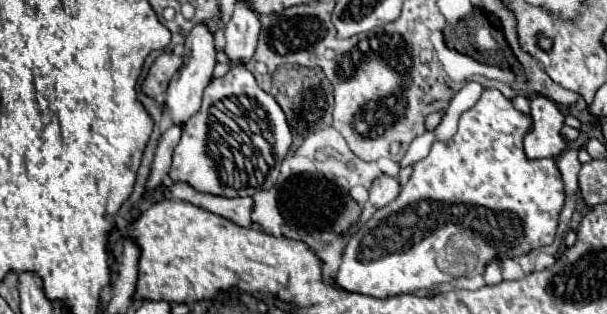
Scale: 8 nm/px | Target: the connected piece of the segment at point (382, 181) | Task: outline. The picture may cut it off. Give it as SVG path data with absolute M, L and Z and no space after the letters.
M381 174L379 178L375 178L373 186L369 190L371 196L369 196L367 204L363 206L363 214L359 218L359 226L363 226L375 214L375 210L379 210L379 208L387 206L391 200L395 200L399 190L401 190L401 184L399 184L399 180L395 176Z

